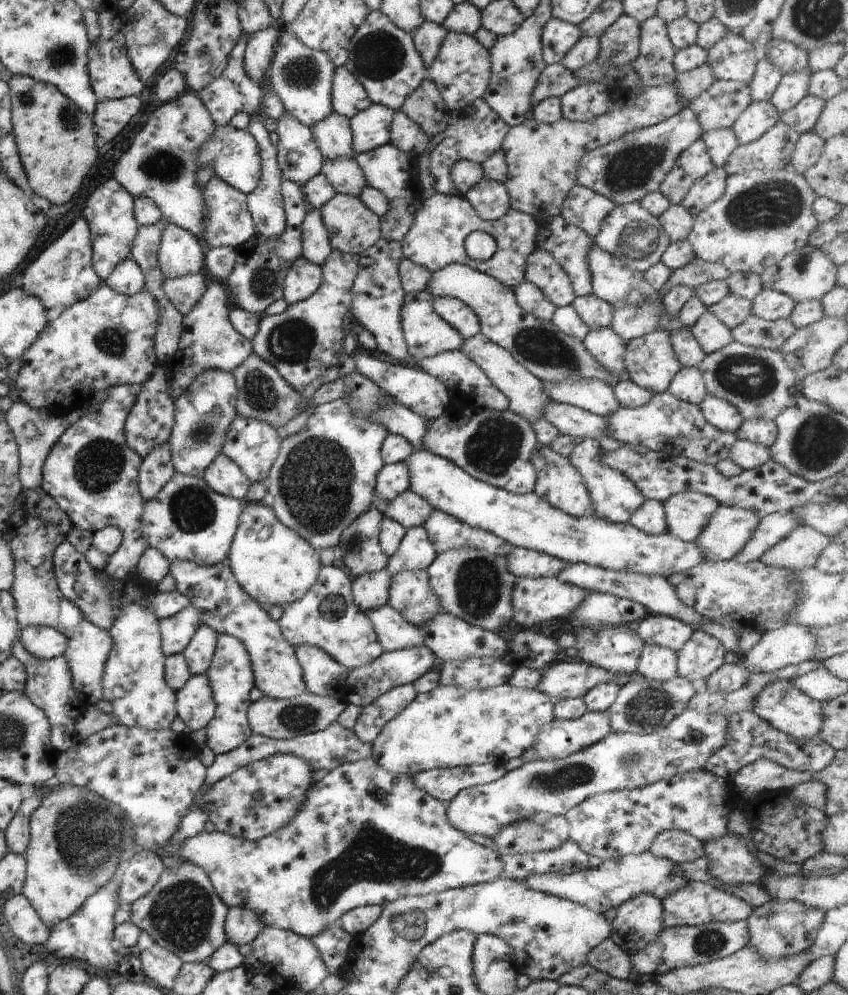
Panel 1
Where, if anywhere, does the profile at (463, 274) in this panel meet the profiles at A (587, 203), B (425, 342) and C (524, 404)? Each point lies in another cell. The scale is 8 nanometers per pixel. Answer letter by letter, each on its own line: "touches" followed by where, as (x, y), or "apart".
A: apart
B: touches (428, 292)
C: touches (510, 356)

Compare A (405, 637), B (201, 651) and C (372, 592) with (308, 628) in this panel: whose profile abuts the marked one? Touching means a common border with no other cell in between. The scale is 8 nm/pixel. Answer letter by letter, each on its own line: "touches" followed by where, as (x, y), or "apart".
A: touches (374, 631)
B: apart
C: touches (353, 601)

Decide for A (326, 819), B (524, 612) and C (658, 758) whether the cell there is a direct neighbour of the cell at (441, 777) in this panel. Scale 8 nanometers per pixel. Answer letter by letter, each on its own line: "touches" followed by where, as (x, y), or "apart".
A: touches (425, 791)
B: apart
C: touches (476, 784)

